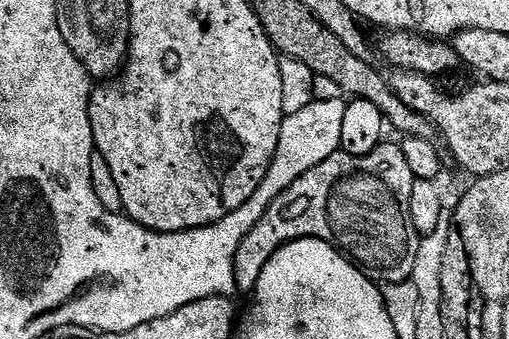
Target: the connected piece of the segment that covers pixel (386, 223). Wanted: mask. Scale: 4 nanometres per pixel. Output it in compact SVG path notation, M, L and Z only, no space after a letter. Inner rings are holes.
M382 142L380 147L366 155L349 155L340 150L336 155L327 157L327 161L315 165L315 169L303 173L303 177L299 177L299 181L291 185L291 189L275 197L275 201L253 226L251 233L247 233L243 241L239 241L239 249L235 253L235 285L238 292L252 293L267 261L275 257L280 247L296 239L327 241L352 259L378 285L412 280L415 257L419 257L419 245L423 238L415 229L415 221L411 221L414 177L411 165L407 165L407 157L403 157L400 146L396 142L389 142Z

